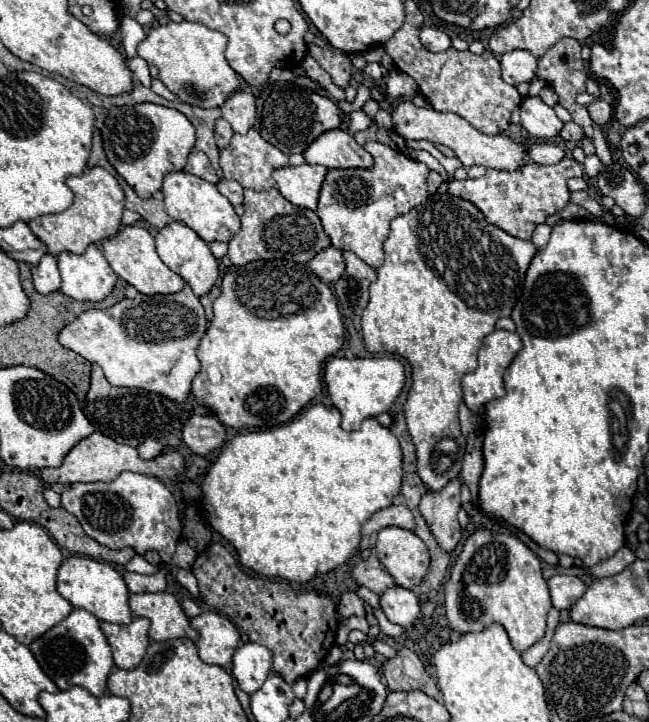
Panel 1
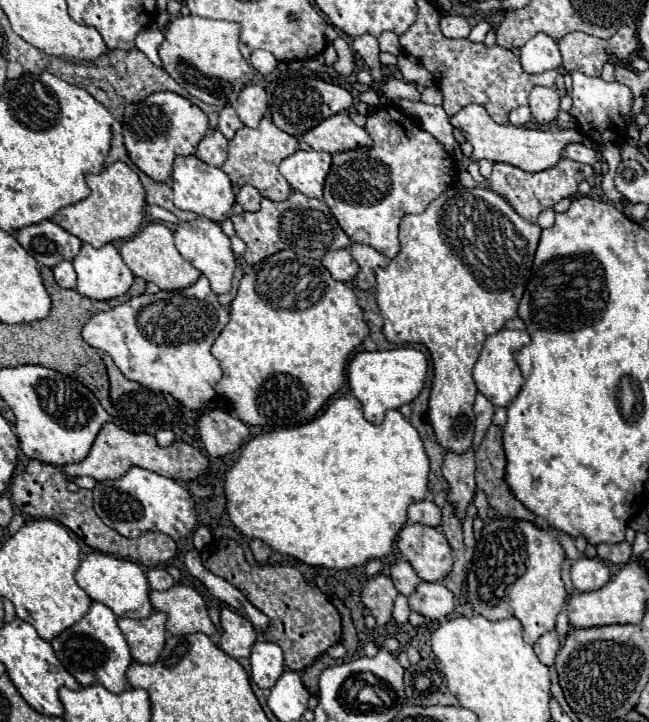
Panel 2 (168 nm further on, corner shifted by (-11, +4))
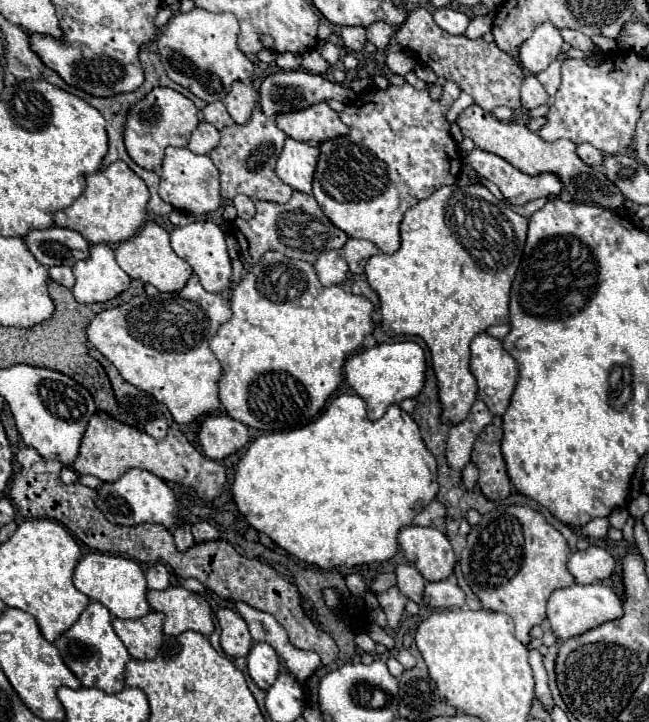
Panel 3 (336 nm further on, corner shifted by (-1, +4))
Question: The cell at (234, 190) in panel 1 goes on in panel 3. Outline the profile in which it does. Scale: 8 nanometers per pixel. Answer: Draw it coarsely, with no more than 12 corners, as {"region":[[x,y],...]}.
{"region":[[236,195],[232,205],[238,217],[254,217],[254,201],[246,195]]}

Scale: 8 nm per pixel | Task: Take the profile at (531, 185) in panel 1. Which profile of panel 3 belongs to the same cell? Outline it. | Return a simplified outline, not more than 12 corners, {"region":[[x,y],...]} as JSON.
{"region":[[482,149],[464,163],[496,183],[512,205],[556,197],[562,181],[530,177],[506,159]]}

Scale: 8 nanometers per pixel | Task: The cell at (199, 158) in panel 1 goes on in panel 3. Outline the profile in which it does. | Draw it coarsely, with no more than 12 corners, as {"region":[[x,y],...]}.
{"region":[[202,121],[188,149],[208,155],[220,141],[214,125]]}

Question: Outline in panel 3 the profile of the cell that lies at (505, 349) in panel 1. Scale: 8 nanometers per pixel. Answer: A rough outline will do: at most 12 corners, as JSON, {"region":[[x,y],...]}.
{"region":[[494,337],[472,339],[470,367],[490,413],[510,405],[518,363]]}

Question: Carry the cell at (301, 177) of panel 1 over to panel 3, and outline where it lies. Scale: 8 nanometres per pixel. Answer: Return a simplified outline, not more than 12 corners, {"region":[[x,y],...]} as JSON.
{"region":[[288,137],[276,175],[312,193],[318,147]]}

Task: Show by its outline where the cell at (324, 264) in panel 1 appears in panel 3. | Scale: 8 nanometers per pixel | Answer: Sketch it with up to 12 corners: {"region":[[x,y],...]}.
{"region":[[342,251],[322,253],[314,267],[322,285],[348,277]]}

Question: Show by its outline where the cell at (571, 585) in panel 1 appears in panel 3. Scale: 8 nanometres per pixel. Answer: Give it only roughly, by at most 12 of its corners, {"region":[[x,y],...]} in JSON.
{"region":[[598,545],[576,551],[568,571],[580,585],[608,579],[614,557]]}

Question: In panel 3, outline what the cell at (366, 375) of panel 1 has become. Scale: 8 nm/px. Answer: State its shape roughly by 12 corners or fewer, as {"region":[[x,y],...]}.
{"region":[[414,341],[382,343],[346,361],[370,421],[424,387]]}

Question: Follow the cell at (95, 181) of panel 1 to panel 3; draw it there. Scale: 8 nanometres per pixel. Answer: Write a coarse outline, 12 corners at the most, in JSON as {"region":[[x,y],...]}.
{"region":[[124,163],[86,177],[54,225],[122,243],[146,219],[150,191]]}

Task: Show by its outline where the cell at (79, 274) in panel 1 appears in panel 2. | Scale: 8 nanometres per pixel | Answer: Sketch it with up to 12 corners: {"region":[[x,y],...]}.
{"region":[[82,245],[72,261],[76,291],[114,299],[132,285],[118,249]]}

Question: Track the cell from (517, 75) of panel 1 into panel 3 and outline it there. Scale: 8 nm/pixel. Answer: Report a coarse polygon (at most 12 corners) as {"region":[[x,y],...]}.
{"region":[[546,21],[522,43],[520,61],[540,73],[558,57],[560,29]]}

